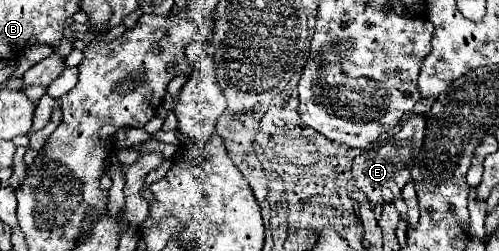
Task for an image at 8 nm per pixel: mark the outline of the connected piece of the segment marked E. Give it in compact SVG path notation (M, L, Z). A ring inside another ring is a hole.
M412 115L396 135L372 143L368 149L364 149L362 155L354 159L352 177L356 181L356 187L366 193L372 207L382 207L384 203L394 203L396 199L402 199L402 189L410 181L410 167L414 165L416 153L422 147L424 129L424 115Z

